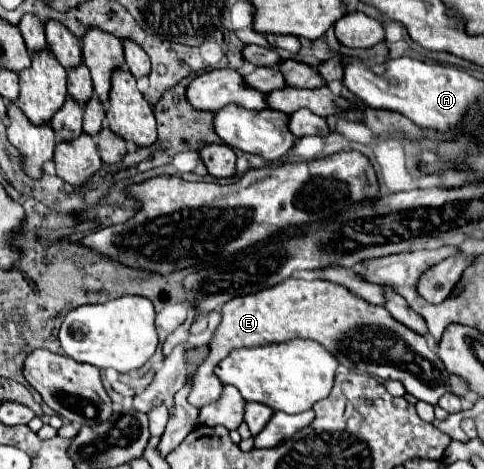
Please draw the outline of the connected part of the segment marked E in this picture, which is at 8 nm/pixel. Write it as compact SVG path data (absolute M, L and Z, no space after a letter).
M286 279L264 291L234 297L222 307L222 323L210 341L208 359L194 375L188 401L196 409L218 401L222 383L214 377L212 369L224 357L228 357L232 349L262 347L292 339L318 341L350 371L402 381L406 391L414 397L442 397L444 393L450 393L450 373L444 369L444 363L434 353L434 349L430 349L426 335L400 325L384 307L364 301L344 285L324 279Z

